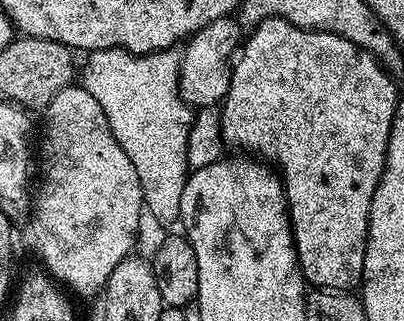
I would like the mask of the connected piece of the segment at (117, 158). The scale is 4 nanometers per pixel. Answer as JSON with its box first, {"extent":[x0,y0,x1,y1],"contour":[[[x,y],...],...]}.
{"extent":[30,85,145,299],"contour":[[[83,85],[62,89],[62,93],[50,101],[45,115],[48,116],[44,119],[44,144],[38,147],[40,184],[37,187],[35,184],[34,202],[30,207],[36,251],[44,262],[43,270],[73,296],[92,299],[96,295],[97,298],[110,282],[117,265],[133,254],[132,246],[140,231],[140,211],[142,215],[145,210],[138,169],[134,169],[134,161],[126,157],[126,149],[118,145],[110,121],[106,121],[106,113],[102,113],[102,105],[90,97]]]}

